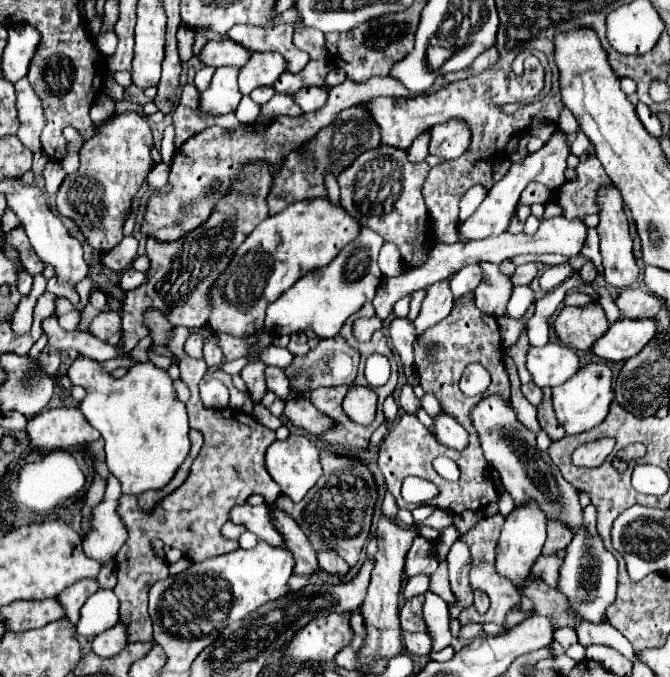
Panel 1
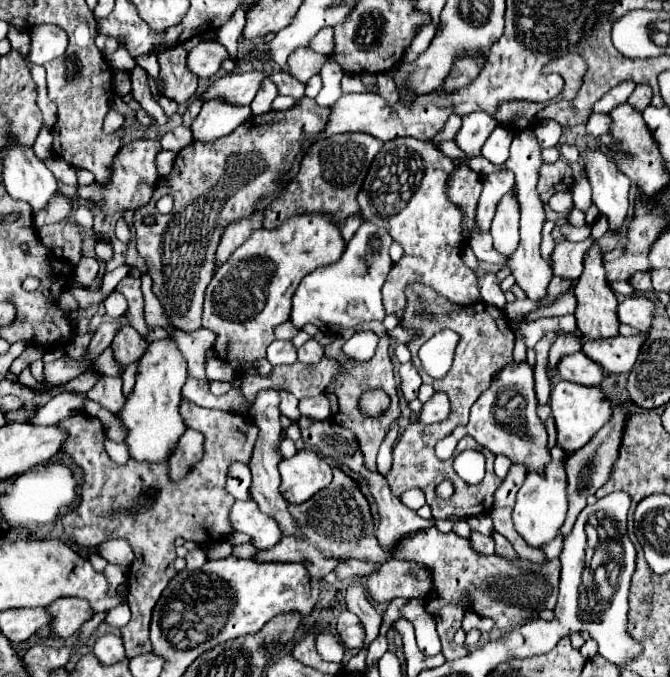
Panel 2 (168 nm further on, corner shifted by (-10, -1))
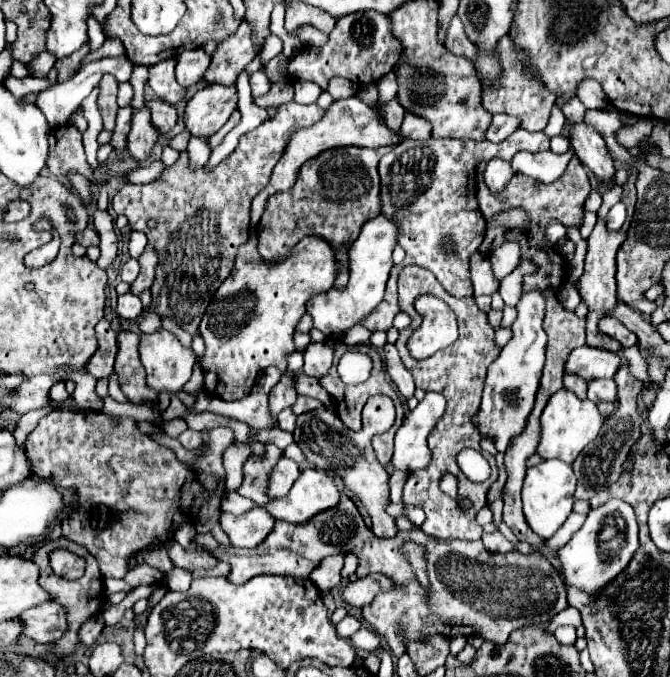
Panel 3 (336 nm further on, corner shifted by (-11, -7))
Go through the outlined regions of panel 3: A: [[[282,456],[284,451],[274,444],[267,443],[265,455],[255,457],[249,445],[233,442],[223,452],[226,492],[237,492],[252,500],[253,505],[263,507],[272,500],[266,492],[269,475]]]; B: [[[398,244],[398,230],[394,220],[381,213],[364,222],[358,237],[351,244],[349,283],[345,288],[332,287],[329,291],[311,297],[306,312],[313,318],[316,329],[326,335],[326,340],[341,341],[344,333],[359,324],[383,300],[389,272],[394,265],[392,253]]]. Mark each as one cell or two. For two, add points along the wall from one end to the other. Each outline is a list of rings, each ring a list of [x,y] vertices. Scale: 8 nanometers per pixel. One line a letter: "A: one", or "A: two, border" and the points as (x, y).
A: two, border (251, 453), (242, 464), (242, 479), (238, 483), (236, 491)
B: one

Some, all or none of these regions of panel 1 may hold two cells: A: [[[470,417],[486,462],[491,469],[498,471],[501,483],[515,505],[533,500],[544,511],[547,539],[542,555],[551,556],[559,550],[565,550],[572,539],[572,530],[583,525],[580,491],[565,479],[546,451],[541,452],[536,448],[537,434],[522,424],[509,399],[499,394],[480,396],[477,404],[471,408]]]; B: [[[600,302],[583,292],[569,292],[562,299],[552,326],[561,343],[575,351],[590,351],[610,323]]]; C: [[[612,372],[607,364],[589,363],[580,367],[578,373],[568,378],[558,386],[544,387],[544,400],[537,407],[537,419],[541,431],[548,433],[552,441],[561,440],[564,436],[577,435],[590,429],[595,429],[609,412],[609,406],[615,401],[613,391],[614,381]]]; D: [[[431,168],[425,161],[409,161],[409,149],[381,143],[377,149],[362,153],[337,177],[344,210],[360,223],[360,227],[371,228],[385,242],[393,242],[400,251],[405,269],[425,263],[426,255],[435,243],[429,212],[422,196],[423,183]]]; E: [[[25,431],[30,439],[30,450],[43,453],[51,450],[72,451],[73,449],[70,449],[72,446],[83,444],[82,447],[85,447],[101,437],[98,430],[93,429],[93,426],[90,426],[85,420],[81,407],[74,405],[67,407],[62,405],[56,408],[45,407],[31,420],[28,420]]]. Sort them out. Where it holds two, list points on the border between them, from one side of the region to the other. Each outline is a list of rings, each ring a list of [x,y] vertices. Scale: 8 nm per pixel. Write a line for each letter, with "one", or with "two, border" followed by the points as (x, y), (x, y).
A: two, border (547, 521), (559, 520), (571, 530)
B: two, border (594, 300), (583, 305), (562, 306)
C: two, border (551, 389), (551, 406), (557, 422), (566, 434)
D: one
E: one

